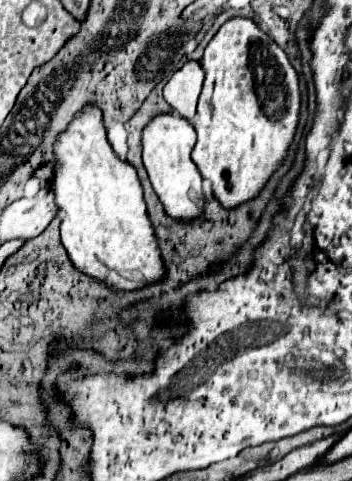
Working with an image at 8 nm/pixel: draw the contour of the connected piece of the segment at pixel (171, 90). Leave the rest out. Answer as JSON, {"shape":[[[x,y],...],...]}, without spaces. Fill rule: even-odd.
{"shape":[[[188,62],[178,72],[174,72],[170,82],[164,86],[164,100],[190,124],[194,124],[202,80],[204,80],[204,72],[200,64]]]}

